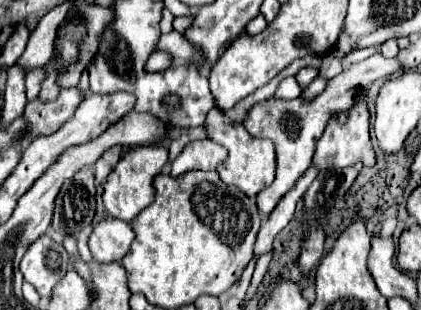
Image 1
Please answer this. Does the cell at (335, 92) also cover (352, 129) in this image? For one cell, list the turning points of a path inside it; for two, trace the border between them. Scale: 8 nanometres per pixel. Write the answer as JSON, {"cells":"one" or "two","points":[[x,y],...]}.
{"cells":"two","points":[[345,113],[346,109],[353,107],[353,104],[356,104],[360,99],[363,99],[365,97]]}

